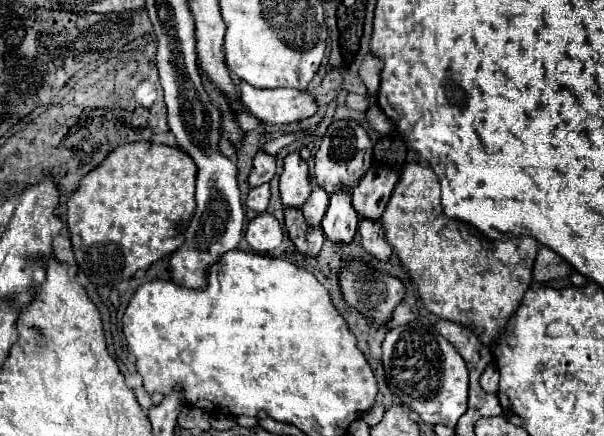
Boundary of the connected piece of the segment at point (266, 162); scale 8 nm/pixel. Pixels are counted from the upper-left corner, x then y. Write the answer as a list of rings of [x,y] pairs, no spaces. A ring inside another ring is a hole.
[[[259,150],[253,158],[253,168],[251,168],[251,174],[249,174],[251,188],[269,182],[273,176],[275,176],[275,156]]]

